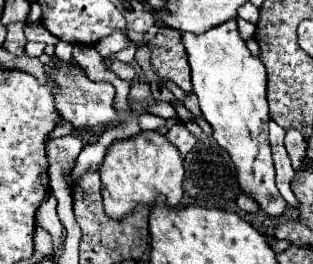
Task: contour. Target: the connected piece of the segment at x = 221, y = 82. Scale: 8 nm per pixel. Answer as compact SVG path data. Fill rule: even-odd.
M228 20L200 36L182 34L192 68L192 86L200 102L202 118L212 126L212 136L224 148L234 164L236 182L242 194L254 198L270 216L282 216L286 202L274 182L274 162L268 142L268 102L266 68L250 54L238 34L236 22Z

